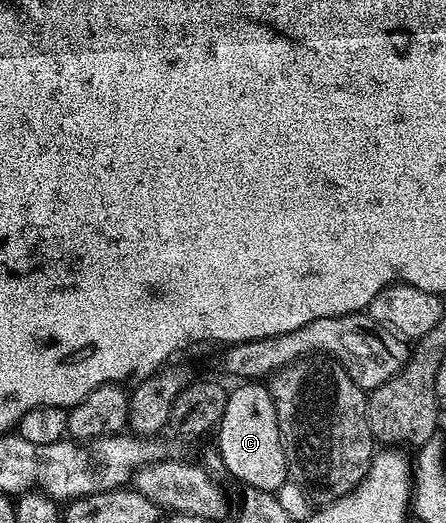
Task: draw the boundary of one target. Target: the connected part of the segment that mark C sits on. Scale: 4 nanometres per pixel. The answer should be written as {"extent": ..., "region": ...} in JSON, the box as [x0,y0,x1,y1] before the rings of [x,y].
{"extent":[216,380,288,492],"region":[[[246,380],[238,384],[235,390],[231,389],[228,393],[228,404],[224,408],[224,416],[216,431],[216,437],[218,437],[218,450],[222,453],[222,462],[226,465],[227,472],[236,481],[243,482],[243,487],[276,492],[288,481],[286,457],[276,420],[276,404],[270,395],[269,385],[258,380]]]}

